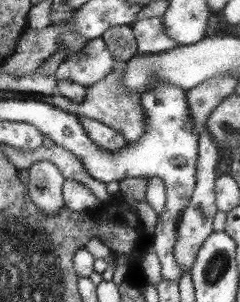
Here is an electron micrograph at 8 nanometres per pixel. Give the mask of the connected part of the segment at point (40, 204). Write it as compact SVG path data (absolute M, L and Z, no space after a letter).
M47 160L33 163L28 169L28 182L25 184L31 202L39 211L53 215L63 207L63 175L55 165Z

